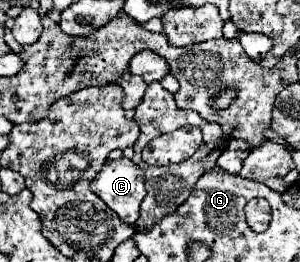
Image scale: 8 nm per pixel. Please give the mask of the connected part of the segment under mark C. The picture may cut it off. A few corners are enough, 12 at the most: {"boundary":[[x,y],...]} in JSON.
{"boundary":[[107,160],[91,190],[127,224],[139,218],[145,176]]}

